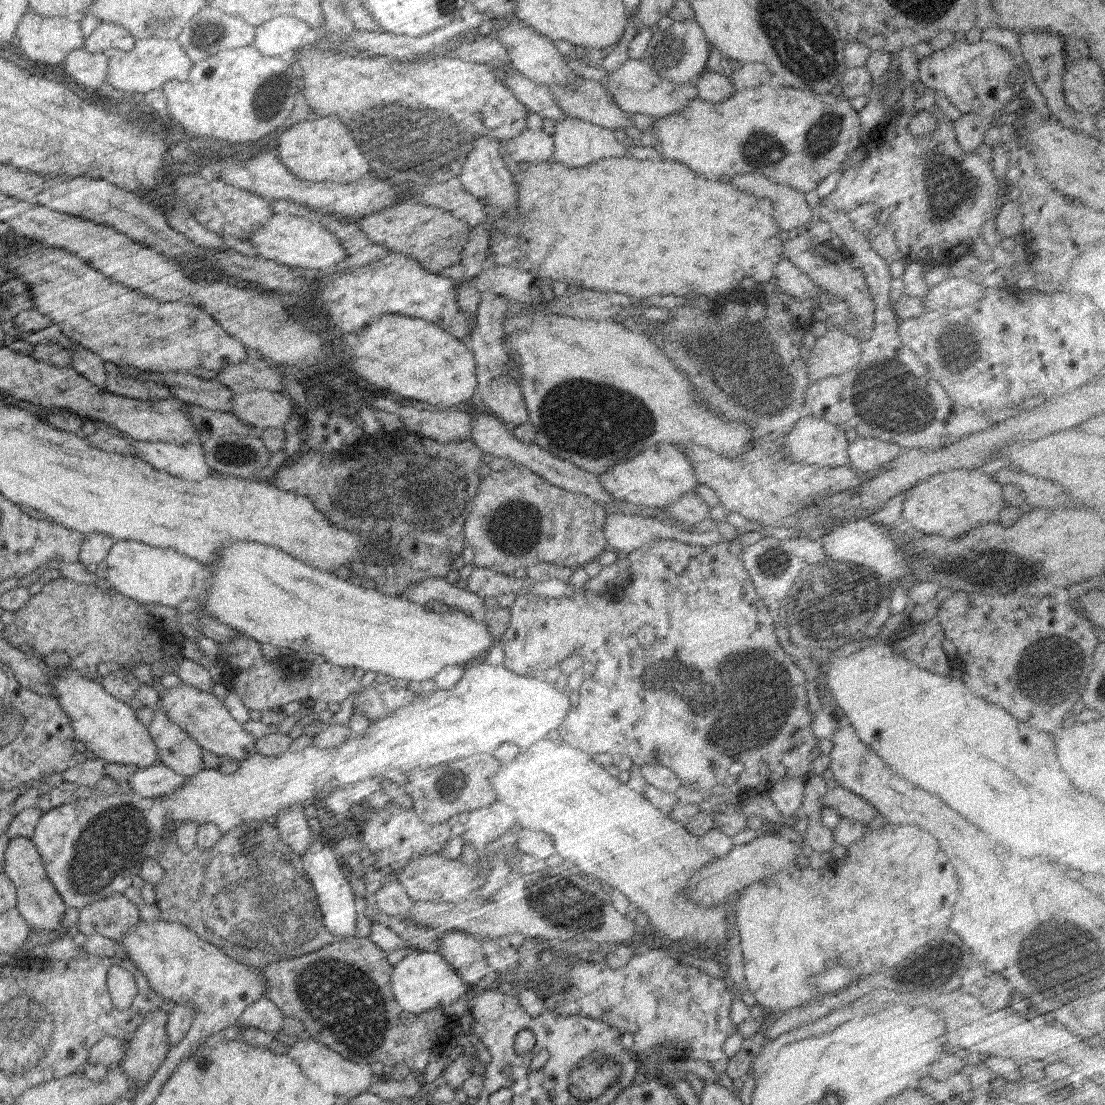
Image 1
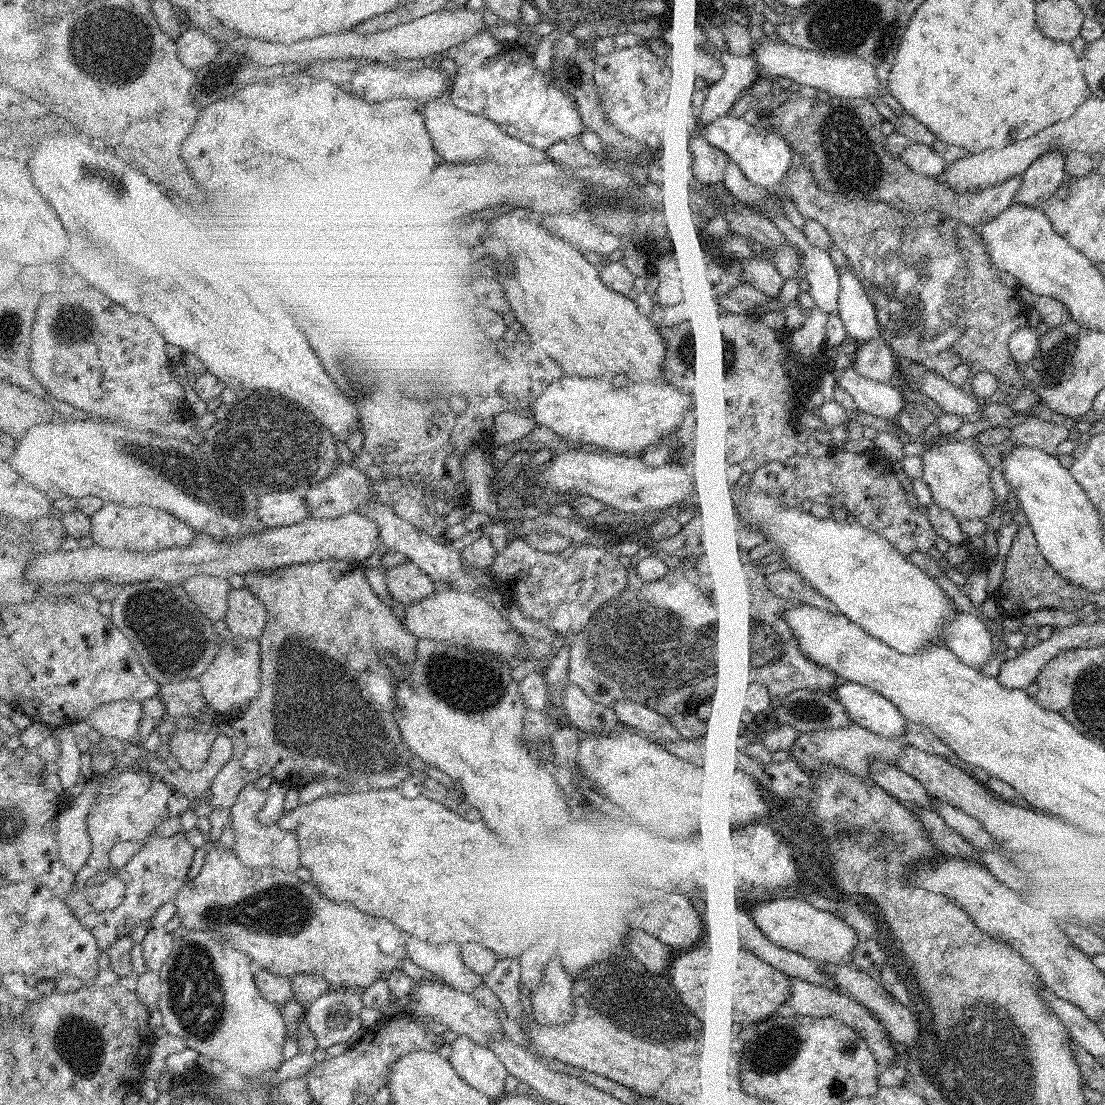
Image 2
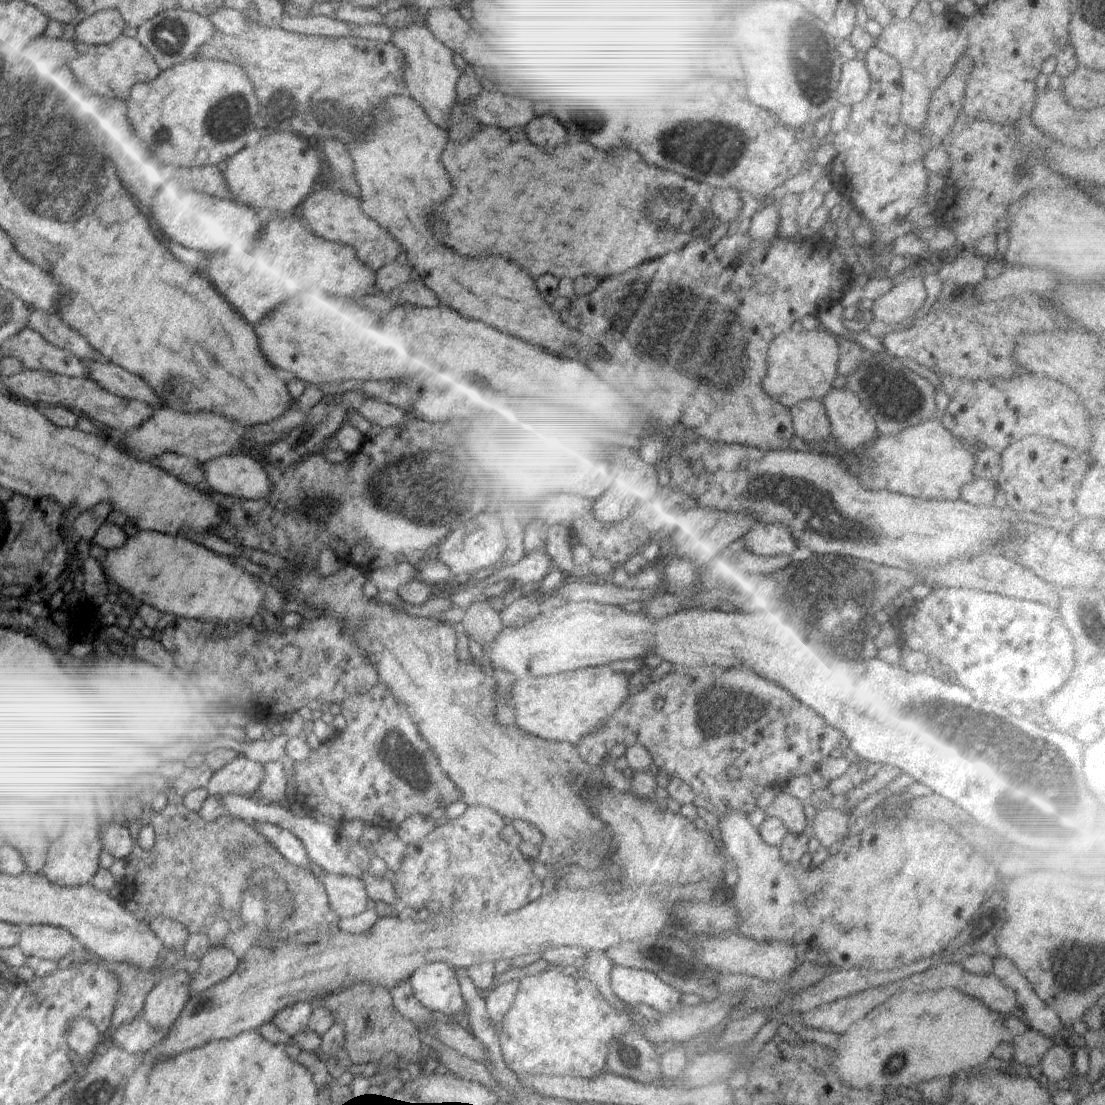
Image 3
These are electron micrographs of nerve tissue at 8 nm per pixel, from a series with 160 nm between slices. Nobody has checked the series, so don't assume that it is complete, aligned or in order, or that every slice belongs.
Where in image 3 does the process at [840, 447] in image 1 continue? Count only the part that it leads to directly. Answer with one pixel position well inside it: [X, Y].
[811, 423]

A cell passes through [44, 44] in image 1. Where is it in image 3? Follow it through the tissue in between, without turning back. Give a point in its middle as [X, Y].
[12, 27]

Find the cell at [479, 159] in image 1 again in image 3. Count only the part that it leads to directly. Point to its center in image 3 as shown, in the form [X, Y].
[431, 77]

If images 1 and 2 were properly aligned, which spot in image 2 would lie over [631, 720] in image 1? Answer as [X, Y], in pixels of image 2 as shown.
[492, 371]

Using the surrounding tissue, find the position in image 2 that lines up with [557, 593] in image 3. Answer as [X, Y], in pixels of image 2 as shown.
[539, 517]

